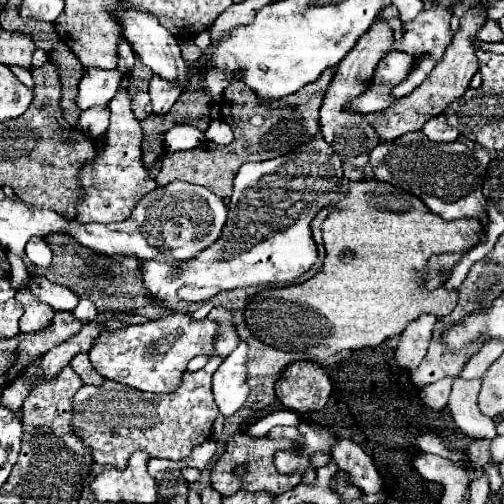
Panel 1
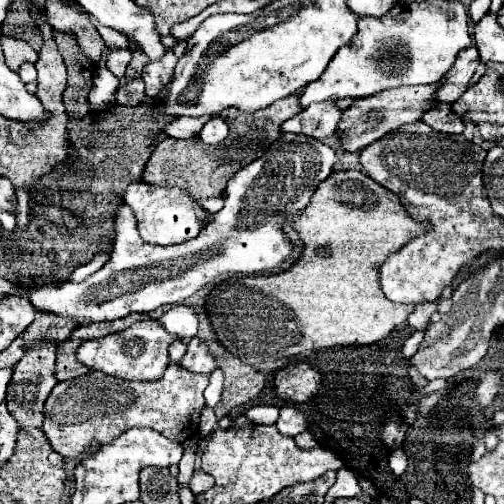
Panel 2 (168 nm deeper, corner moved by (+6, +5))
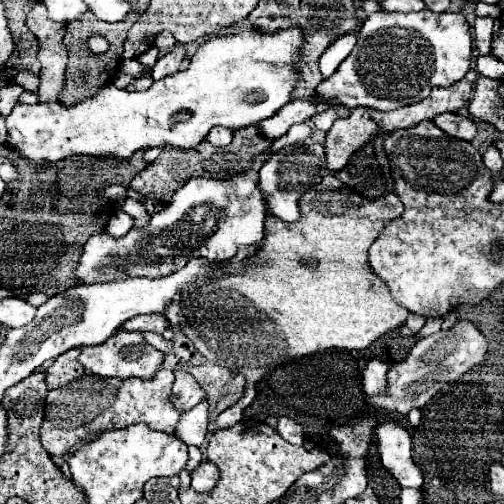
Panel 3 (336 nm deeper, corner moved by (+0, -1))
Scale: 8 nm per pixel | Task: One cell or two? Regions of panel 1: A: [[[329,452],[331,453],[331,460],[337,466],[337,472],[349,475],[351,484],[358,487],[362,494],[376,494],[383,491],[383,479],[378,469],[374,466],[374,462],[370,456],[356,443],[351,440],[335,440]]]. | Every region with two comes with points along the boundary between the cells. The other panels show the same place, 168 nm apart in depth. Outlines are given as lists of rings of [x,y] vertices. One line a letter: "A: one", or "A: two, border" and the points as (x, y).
A: one

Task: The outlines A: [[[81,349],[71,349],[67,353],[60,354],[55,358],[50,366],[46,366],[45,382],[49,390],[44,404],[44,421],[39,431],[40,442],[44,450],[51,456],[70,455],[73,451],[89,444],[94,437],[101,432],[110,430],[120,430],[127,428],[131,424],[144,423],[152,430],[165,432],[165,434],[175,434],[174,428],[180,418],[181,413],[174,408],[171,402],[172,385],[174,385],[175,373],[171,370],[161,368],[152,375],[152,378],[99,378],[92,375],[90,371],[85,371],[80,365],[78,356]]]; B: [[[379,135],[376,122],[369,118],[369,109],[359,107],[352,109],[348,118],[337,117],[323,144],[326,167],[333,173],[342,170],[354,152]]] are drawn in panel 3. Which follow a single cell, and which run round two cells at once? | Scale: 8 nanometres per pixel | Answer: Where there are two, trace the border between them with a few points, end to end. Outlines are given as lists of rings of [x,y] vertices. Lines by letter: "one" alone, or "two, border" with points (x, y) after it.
A: two, border (85, 371), (76, 379), (49, 391)
B: one

